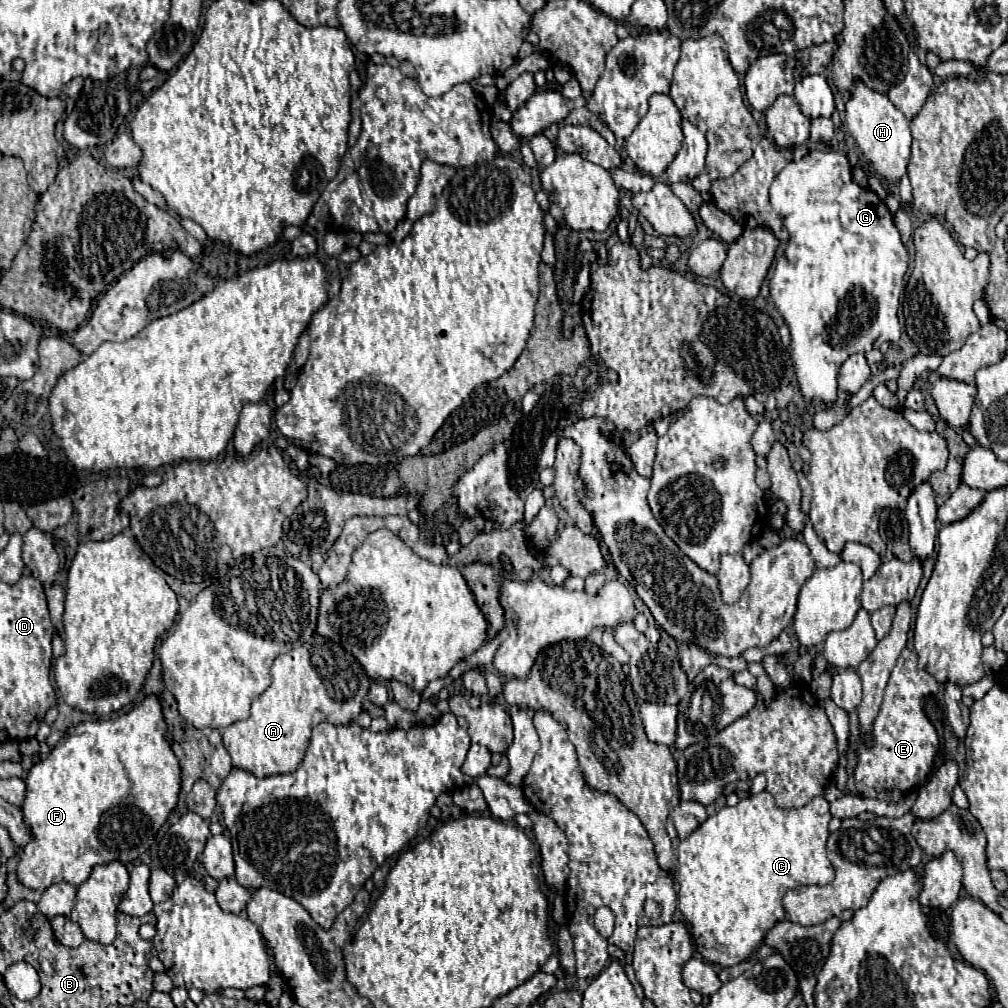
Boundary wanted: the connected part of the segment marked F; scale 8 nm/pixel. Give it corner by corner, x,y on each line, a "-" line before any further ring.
155,694
145,696
141,706
115,720
81,722
65,732
59,746
35,764
27,776
27,794
23,818
31,830
31,842
23,848
17,864
17,878
33,890
45,890
55,882
81,886
91,868
119,860
123,864
139,858
153,842
157,830
165,824
181,792
179,758
167,742
167,724

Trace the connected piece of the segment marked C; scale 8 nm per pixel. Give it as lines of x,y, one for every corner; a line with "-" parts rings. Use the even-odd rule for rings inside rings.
761,792
757,796
741,798
733,808
721,808
689,838
681,840
675,872
675,880
679,882
679,910
691,926
695,948
705,962
729,968
747,960
761,946
765,934
785,918
781,898
787,890
803,884
827,884
833,880
833,866
825,854
829,820
829,802
825,798
813,798
803,808
781,810
775,806
769,792

